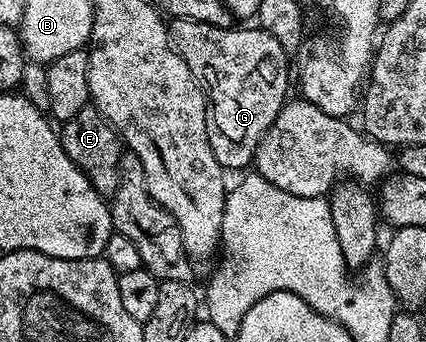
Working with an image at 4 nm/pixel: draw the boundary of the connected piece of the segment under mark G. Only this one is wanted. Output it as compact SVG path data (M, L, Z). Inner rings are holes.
M187 18L173 19L168 26L174 49L184 64L188 64L195 80L204 87L208 103L206 135L216 160L226 172L242 172L253 163L260 140L286 105L286 93L290 90L288 52L280 48L276 36L261 28L238 29Z

